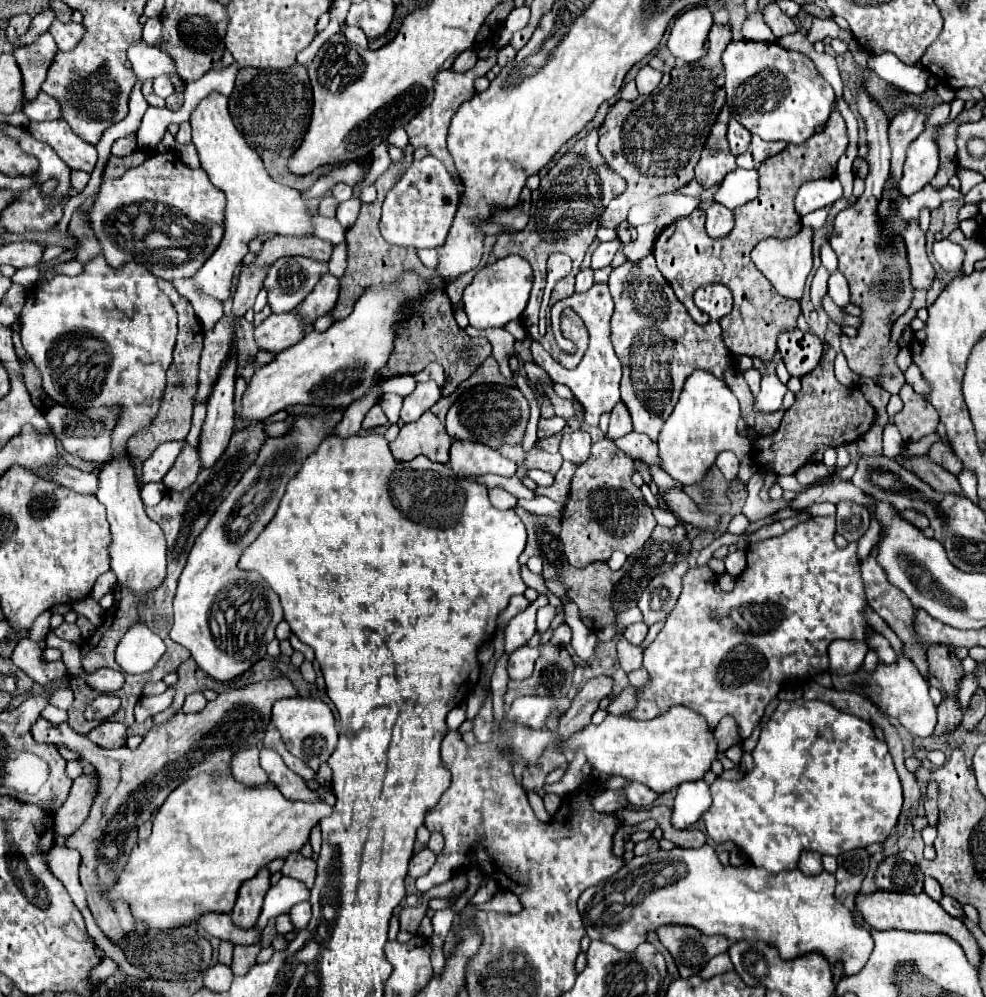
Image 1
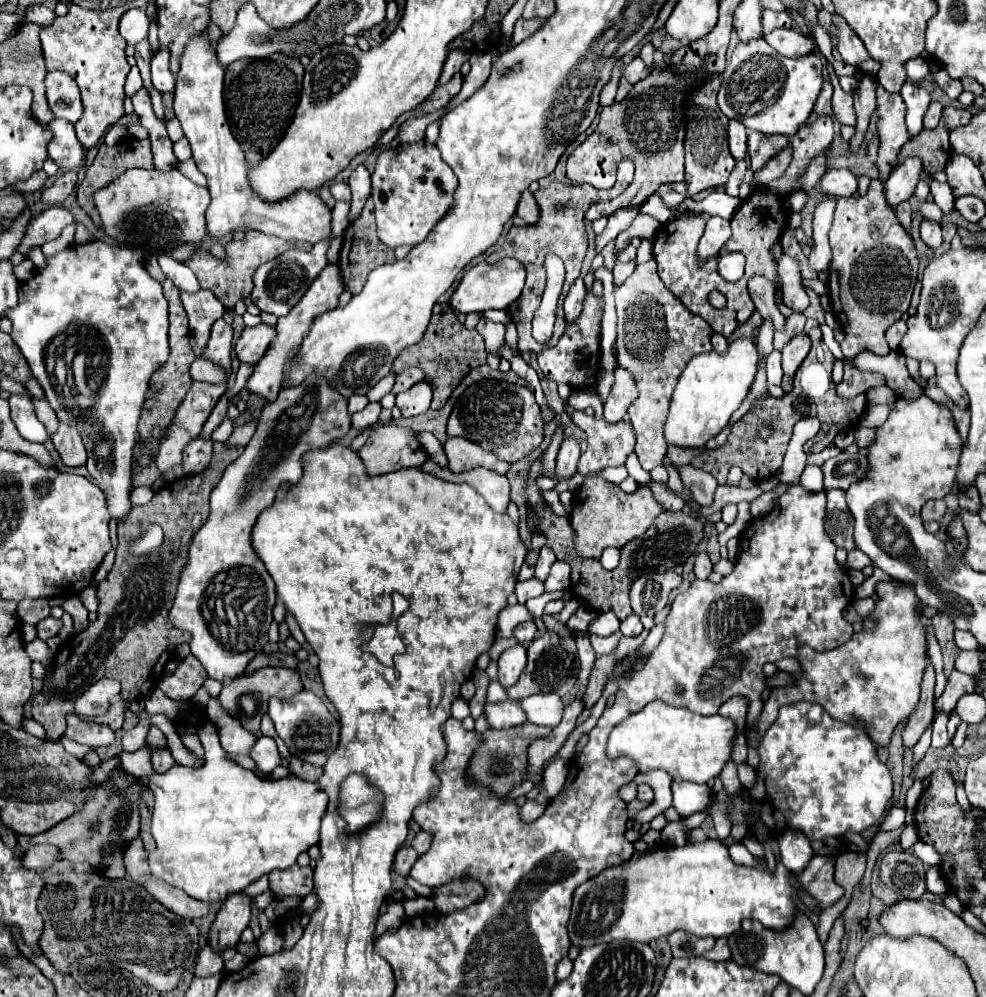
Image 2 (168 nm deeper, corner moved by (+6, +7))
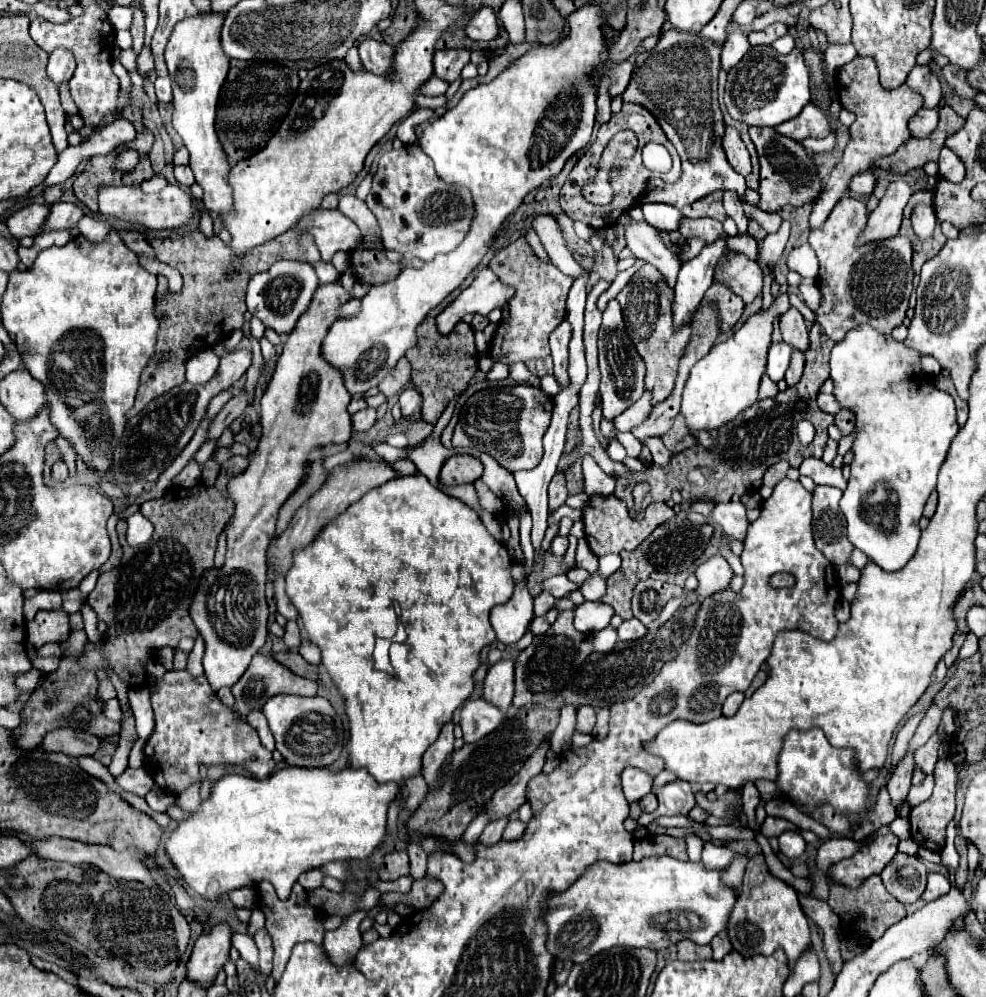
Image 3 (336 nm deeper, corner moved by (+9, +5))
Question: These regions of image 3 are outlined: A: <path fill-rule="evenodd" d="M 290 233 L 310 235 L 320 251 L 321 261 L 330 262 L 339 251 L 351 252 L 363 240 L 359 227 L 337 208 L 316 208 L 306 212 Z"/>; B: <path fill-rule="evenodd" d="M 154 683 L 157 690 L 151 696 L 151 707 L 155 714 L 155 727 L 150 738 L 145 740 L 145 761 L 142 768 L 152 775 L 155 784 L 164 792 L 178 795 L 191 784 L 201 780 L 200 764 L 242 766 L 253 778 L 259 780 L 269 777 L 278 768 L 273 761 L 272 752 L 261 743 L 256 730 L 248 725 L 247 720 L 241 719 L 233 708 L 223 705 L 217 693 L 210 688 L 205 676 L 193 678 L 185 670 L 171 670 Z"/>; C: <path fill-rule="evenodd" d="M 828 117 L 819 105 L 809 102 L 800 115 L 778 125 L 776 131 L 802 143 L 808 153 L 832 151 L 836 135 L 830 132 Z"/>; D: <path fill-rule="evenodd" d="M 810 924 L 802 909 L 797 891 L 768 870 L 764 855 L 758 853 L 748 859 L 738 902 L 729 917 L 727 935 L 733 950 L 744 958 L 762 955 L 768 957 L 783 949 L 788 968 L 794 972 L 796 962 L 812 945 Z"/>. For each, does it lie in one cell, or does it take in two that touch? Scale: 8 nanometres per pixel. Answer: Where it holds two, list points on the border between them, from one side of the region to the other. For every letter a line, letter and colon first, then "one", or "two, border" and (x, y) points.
A: one
B: one
C: two, border (830, 132), (823, 138), (809, 136), (801, 142)
D: one

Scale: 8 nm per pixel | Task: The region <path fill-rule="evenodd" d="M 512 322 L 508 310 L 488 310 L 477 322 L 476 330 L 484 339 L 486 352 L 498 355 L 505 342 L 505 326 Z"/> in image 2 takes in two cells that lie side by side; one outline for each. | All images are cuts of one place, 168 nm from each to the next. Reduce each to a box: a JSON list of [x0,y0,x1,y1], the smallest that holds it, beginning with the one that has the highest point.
[[483,310,512,325],[476,316,505,355]]

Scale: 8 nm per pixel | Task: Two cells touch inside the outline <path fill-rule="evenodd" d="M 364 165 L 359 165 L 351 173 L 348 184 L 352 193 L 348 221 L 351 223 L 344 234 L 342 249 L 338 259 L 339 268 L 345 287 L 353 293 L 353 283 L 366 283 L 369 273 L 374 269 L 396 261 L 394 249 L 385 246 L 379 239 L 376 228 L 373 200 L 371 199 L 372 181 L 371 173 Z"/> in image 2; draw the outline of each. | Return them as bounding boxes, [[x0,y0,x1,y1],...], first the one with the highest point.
[[348,165,372,223],[338,199,396,293]]

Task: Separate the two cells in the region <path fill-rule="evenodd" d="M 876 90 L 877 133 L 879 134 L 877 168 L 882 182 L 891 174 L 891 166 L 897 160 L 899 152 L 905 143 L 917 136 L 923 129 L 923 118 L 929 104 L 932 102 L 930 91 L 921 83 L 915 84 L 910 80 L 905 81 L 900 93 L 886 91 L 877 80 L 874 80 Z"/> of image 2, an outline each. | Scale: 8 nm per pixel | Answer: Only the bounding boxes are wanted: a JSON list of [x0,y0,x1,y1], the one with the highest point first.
[[876,80,911,182],[900,80,932,137]]

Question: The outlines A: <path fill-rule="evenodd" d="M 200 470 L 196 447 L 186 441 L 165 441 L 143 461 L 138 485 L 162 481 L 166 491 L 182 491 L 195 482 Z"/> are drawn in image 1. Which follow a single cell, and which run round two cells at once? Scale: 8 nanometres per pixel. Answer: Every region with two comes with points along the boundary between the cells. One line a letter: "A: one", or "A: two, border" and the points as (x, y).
A: two, border (185, 442), (174, 461), (162, 480)

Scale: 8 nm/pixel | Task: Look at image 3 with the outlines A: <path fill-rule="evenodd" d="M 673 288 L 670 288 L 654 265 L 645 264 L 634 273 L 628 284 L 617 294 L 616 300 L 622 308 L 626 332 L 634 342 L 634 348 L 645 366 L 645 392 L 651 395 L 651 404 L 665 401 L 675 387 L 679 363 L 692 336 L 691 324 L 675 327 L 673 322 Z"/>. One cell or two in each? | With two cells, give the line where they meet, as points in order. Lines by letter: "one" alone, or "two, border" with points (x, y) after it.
A: one

